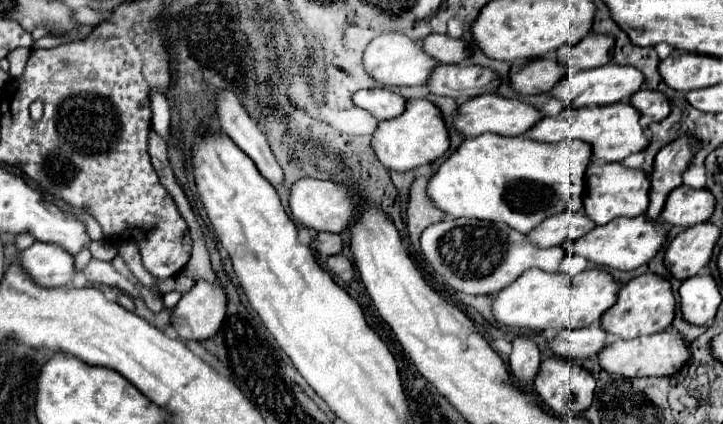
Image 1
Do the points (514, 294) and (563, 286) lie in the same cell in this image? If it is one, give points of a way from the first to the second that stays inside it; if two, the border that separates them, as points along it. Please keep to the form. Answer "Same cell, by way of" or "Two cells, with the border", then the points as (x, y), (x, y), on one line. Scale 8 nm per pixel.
Same cell, by way of (559, 291)

